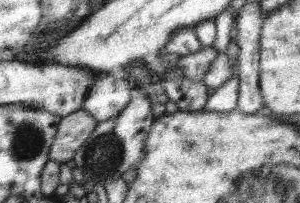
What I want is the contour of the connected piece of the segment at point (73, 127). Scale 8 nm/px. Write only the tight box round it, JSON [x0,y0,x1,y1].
[48,109,97,164]

